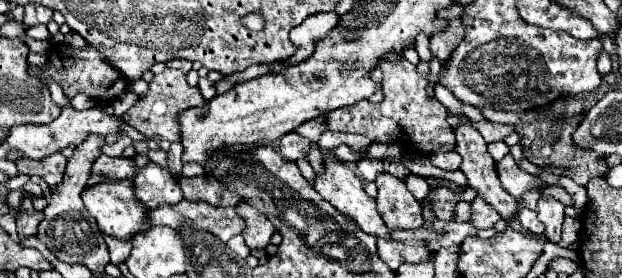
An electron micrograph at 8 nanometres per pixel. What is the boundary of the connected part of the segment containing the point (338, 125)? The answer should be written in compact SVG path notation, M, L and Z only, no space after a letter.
M399 60L397 64L387 64L381 82L385 94L383 102L373 104L369 100L359 100L353 106L329 112L325 124L333 132L361 134L373 142L383 142L383 144L399 142L401 146L407 148L407 152L417 156L451 152L455 150L455 136L453 128L447 122L447 108L437 98L429 96L427 84L429 84L427 76L423 76L411 62Z

